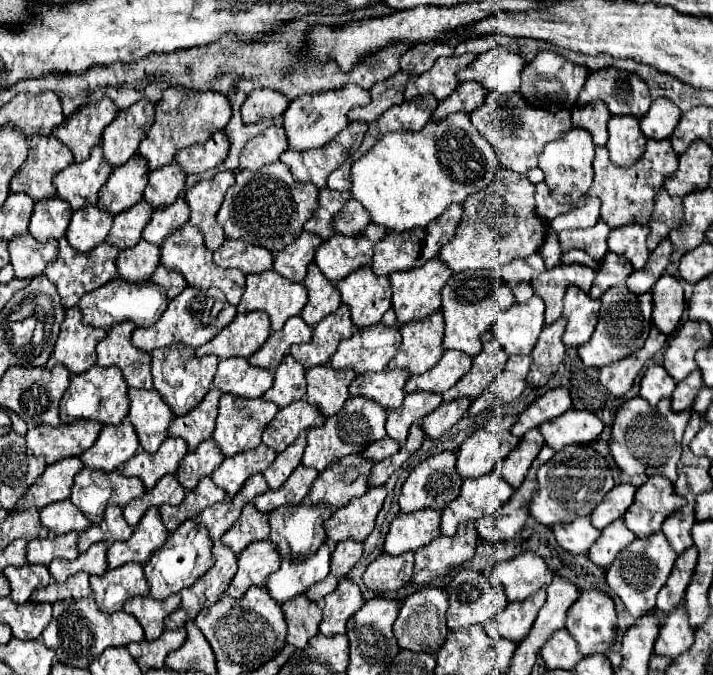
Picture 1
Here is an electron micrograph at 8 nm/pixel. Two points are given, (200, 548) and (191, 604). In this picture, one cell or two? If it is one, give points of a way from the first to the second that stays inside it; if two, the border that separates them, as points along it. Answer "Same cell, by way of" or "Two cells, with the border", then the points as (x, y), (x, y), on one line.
Two cells, with the border (180, 593), (182, 590), (185, 590), (186, 588), (190, 588), (190, 586), (193, 586), (214, 565), (215, 558), (212, 554), (213, 543)

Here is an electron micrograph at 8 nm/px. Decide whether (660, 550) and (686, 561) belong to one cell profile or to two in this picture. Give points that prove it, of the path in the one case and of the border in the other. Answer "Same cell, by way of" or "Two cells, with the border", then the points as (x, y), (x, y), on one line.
Two cells, with the border (655, 609), (658, 592), (666, 584), (666, 580), (679, 555)

